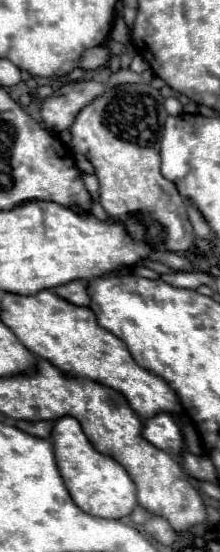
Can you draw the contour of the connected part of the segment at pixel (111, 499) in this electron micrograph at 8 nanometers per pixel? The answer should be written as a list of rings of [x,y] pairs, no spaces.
[[[64,416],[54,424],[52,446],[58,470],[64,478],[64,484],[74,500],[74,504],[92,516],[98,518],[126,518],[136,508],[136,486],[126,470],[112,458],[96,452],[88,438],[84,436],[78,420]]]

